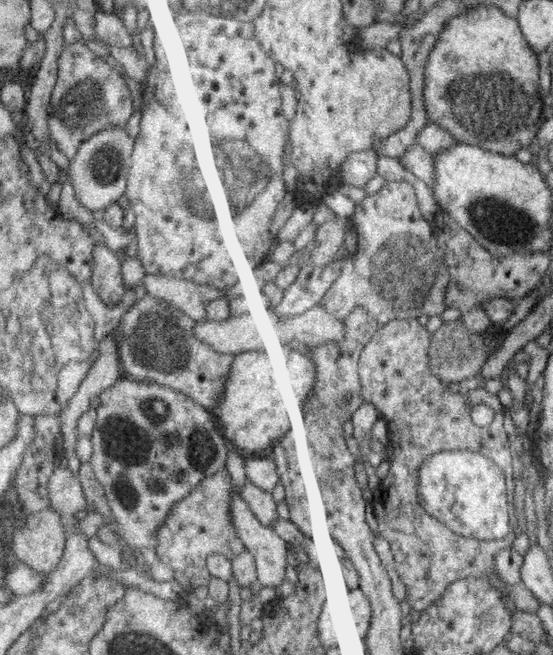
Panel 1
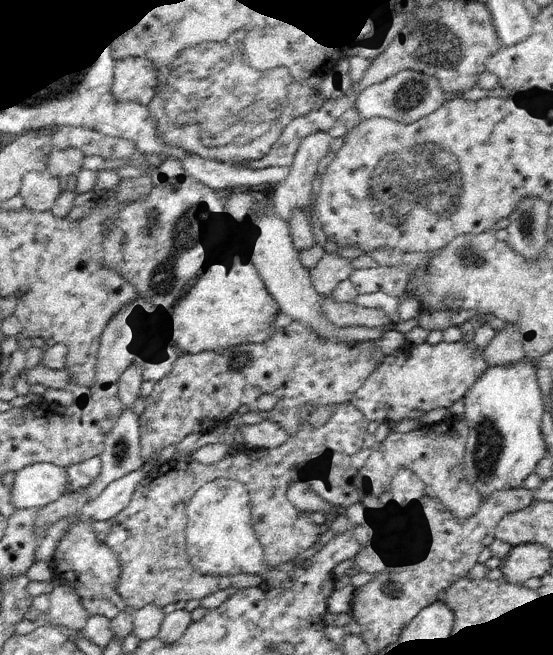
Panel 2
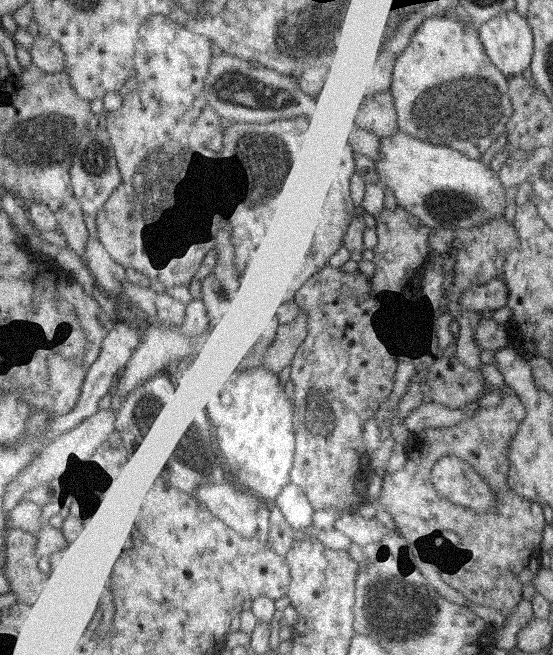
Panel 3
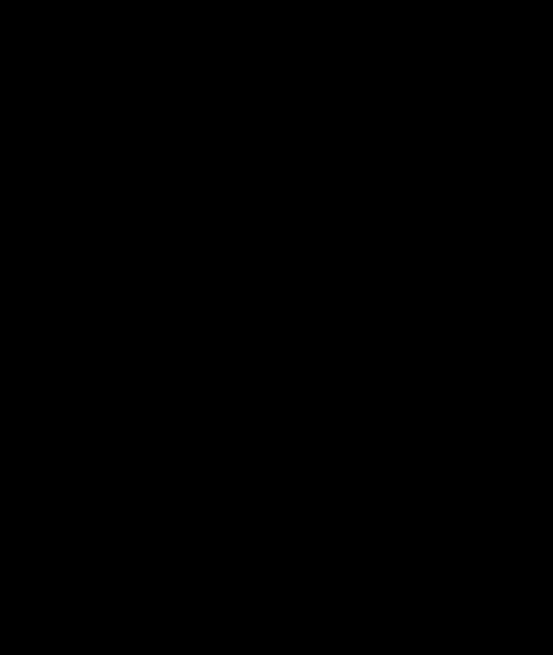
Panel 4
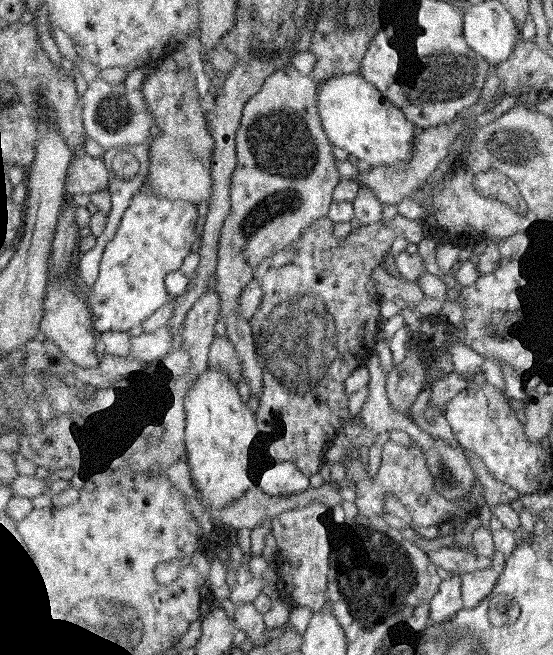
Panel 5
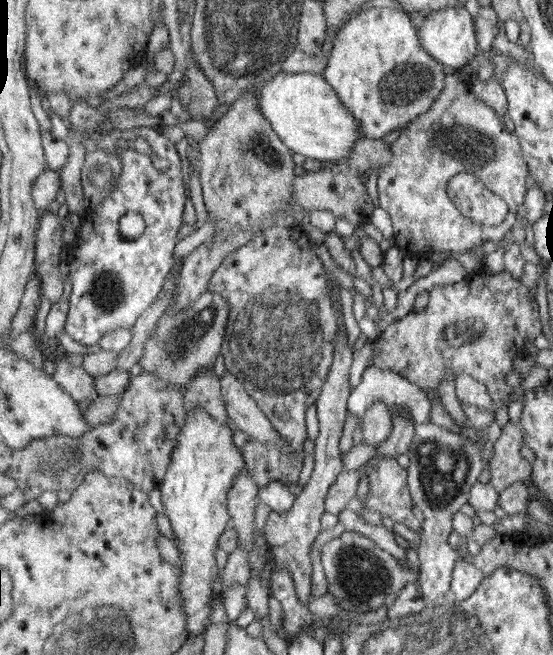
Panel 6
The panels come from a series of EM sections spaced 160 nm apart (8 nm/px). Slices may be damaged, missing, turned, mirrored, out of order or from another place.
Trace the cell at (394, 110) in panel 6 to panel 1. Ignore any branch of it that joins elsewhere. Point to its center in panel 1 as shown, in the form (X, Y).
(483, 83)

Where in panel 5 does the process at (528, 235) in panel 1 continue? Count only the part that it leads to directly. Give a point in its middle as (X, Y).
(359, 120)

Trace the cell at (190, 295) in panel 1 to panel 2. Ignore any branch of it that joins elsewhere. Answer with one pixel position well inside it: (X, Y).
(294, 195)

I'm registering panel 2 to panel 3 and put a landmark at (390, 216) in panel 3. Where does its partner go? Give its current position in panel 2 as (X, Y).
(457, 361)

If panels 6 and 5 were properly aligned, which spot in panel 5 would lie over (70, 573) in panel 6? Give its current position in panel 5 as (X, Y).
(84, 561)

